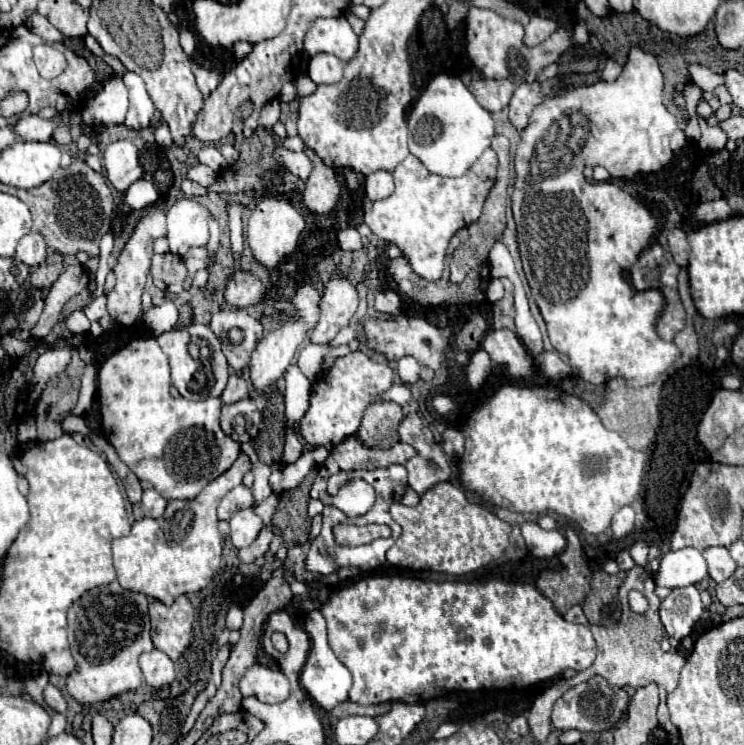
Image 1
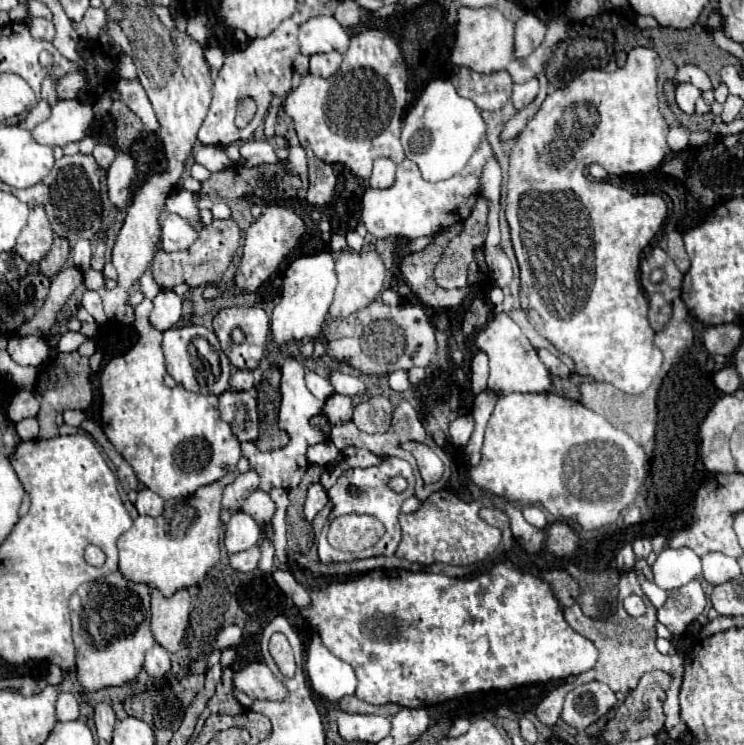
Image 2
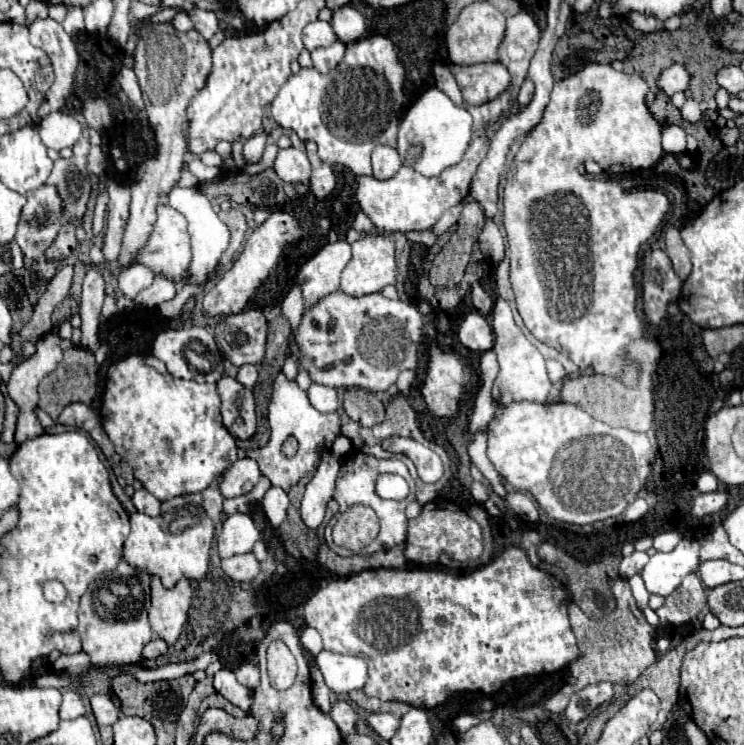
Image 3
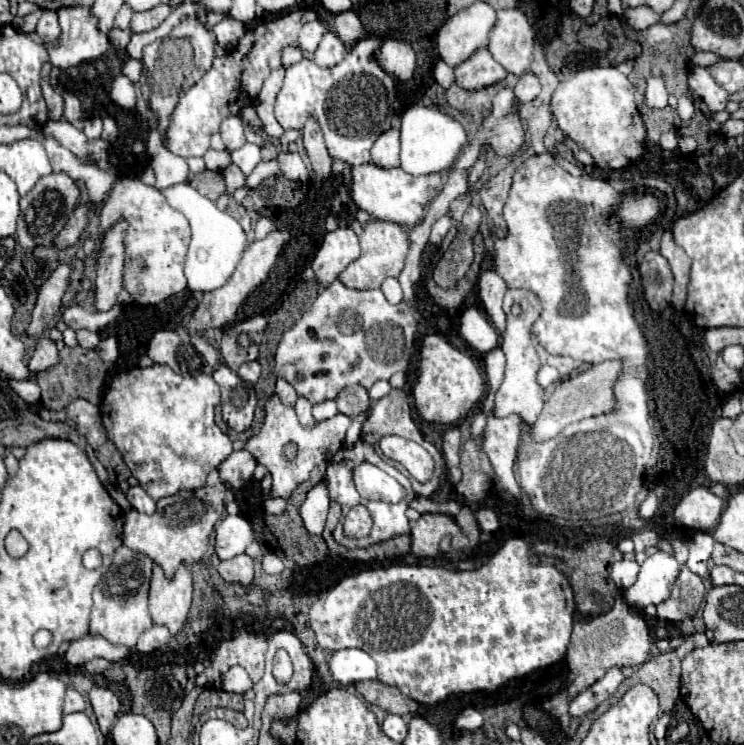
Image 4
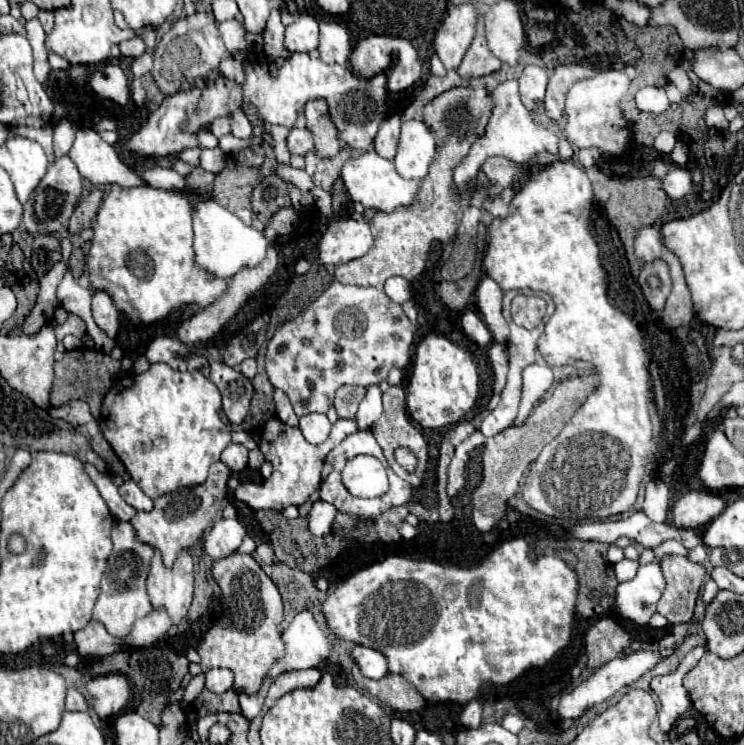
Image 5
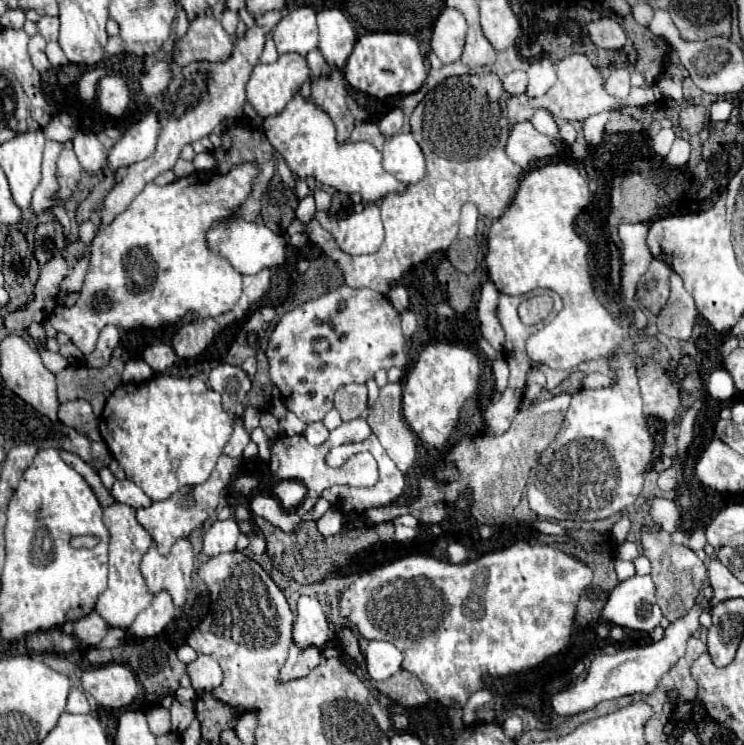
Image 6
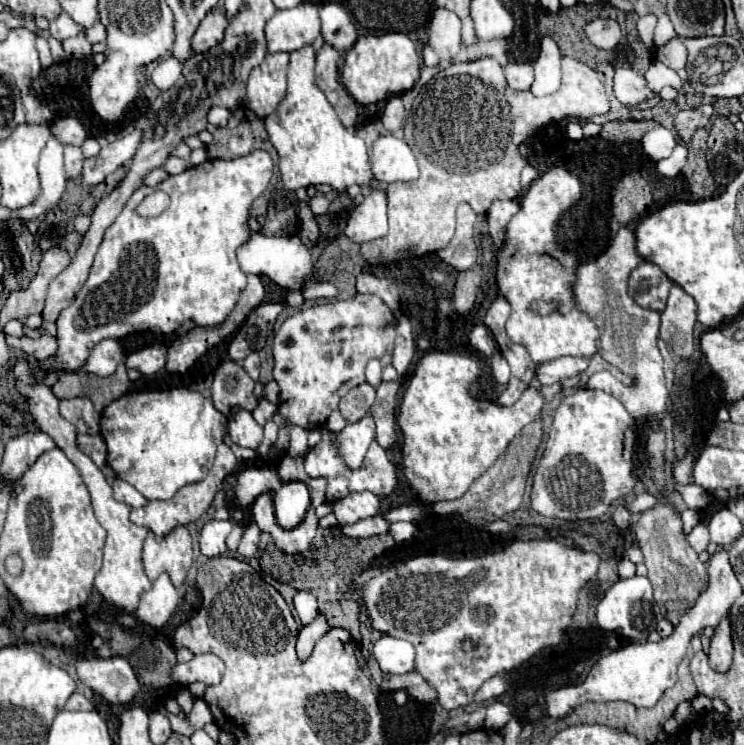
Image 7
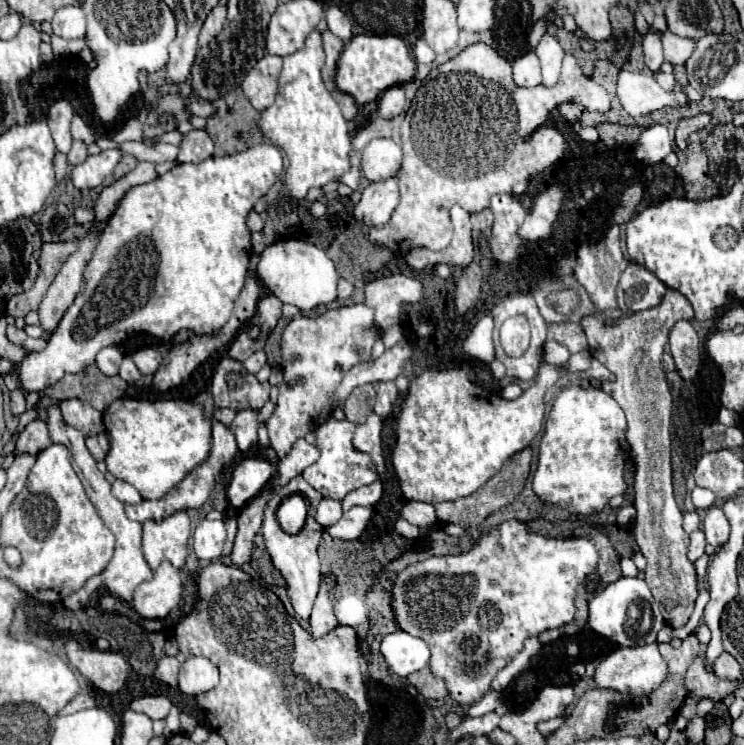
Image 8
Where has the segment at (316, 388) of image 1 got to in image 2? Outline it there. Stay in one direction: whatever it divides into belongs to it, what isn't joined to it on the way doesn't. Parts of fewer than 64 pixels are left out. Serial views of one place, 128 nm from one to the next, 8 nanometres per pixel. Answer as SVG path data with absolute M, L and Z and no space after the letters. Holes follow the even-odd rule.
M334 394L326 400L326 406L324 406L324 414L328 416L328 420L332 424L344 424L352 418L352 408L354 408L354 402L352 398L348 396L340 396L340 394Z

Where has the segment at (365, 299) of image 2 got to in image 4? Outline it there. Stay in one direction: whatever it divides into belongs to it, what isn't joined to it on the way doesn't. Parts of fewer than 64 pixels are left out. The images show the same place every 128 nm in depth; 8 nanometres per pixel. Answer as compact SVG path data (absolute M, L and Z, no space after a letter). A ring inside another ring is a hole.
M371 220L363 228L359 236L360 244L362 244L362 254L358 260L354 260L340 276L338 280L348 286L348 288L356 288L356 290L368 290L368 288L380 288L382 280L388 276L398 278L402 268L404 268L404 260L406 254L410 250L410 236L406 232L404 226L396 224L396 222L386 222L386 220Z

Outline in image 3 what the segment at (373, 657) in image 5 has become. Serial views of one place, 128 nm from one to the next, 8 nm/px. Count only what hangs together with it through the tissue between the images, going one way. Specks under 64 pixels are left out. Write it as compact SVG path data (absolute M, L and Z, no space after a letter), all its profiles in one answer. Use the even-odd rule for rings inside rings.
M322 650L316 656L316 664L328 688L336 694L348 694L356 688L364 688L368 680L368 664L360 656L346 656Z

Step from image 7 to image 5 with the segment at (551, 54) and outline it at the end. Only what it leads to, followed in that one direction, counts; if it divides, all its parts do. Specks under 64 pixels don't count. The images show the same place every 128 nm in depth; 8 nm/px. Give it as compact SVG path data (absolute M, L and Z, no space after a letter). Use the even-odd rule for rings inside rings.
M526 66L518 82L520 82L522 104L528 108L530 114L534 114L544 100L544 92L548 84L548 70L544 66Z

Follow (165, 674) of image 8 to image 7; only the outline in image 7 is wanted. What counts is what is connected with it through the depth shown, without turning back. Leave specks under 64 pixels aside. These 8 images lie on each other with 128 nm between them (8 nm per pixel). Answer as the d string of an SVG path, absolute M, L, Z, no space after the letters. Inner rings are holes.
M214 654L194 656L190 662L176 664L174 668L170 668L172 682L180 686L186 686L190 682L204 682L206 686L212 686L220 682L222 674L224 674L224 662Z

